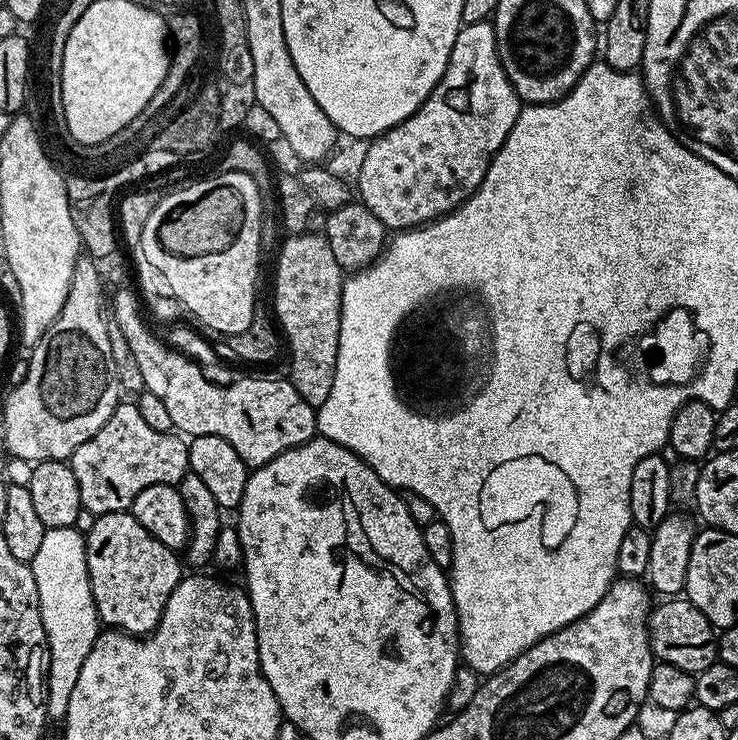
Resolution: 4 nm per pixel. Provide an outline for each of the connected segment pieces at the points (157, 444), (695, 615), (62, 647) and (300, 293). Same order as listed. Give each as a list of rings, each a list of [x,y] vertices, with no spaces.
[[[132,402],[117,404],[102,430],[72,452],[70,463],[74,478],[78,478],[83,511],[92,512],[93,517],[129,511],[134,498],[138,498],[146,486],[176,486],[190,472],[185,437],[175,431],[153,430]]]
[[[664,598],[661,604],[651,609],[648,614],[648,641],[652,655],[661,664],[678,666],[693,674],[706,670],[706,666],[717,663],[718,632],[712,623],[686,598]]]
[[[79,527],[49,528],[42,538],[38,554],[31,560],[34,582],[38,582],[38,598],[42,610],[42,626],[48,639],[48,715],[63,721],[70,706],[70,693],[78,683],[82,662],[90,654],[96,637],[102,631],[100,616],[90,590],[90,574],[86,566],[86,539]]]
[[[313,230],[300,236],[289,235],[288,241],[280,248],[280,257],[276,260],[276,312],[279,331],[286,341],[286,356],[292,359],[290,379],[294,390],[302,394],[302,398],[311,408],[317,409],[330,398],[330,386],[334,386],[334,370],[338,362],[338,334],[340,333],[340,303],[346,279],[334,253],[330,250],[330,242],[324,234]]]

